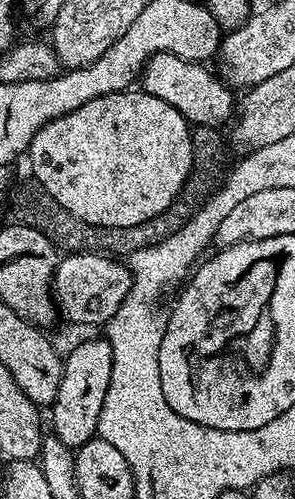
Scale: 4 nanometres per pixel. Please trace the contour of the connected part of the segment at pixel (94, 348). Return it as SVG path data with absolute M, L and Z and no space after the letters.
M98 335L91 341L82 341L70 354L65 354L60 387L56 391L53 405L48 409L48 425L54 428L51 429L53 436L58 437L67 449L77 451L96 436L100 407L104 407L104 395L108 395L111 379L112 347L105 336Z

